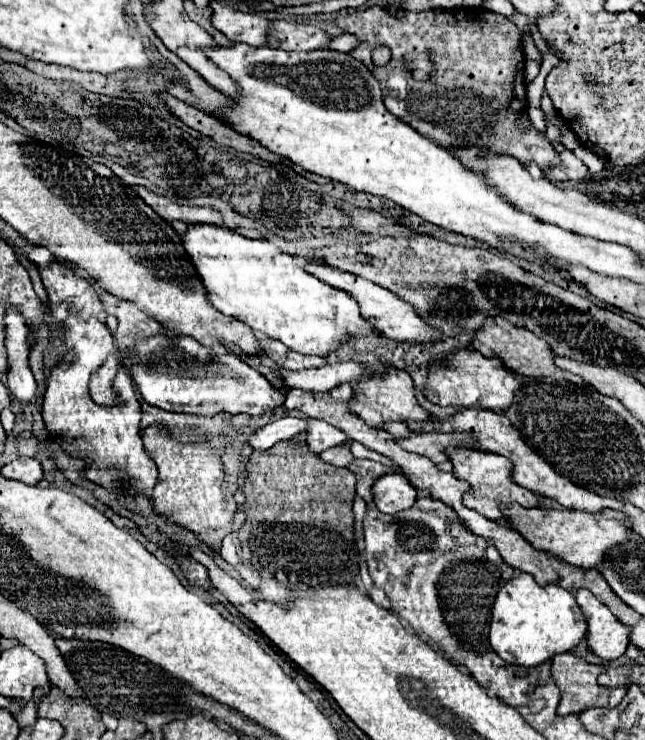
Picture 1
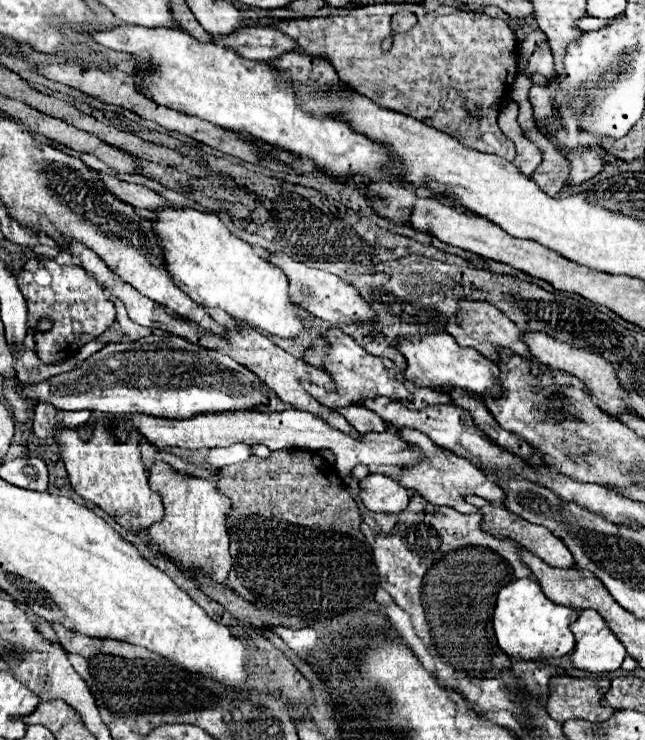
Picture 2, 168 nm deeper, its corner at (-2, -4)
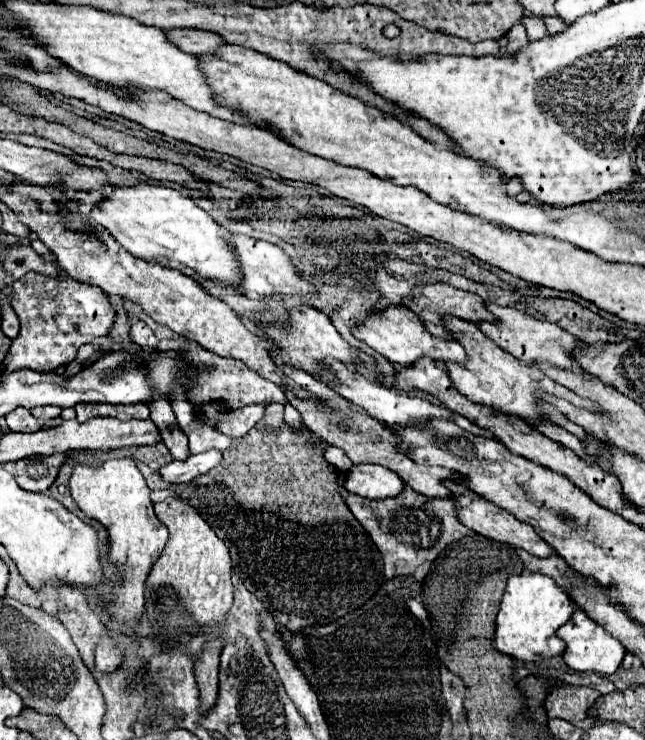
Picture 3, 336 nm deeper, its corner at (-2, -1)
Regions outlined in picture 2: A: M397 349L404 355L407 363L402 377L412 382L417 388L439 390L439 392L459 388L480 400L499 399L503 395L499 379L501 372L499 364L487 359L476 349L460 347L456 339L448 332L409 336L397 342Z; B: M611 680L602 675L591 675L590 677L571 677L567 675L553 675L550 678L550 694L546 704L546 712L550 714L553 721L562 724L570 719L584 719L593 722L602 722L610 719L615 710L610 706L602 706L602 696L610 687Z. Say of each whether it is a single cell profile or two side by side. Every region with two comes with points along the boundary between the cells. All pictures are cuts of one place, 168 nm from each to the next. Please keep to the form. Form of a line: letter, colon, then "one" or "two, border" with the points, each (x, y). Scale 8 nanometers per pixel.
A: one
B: one

